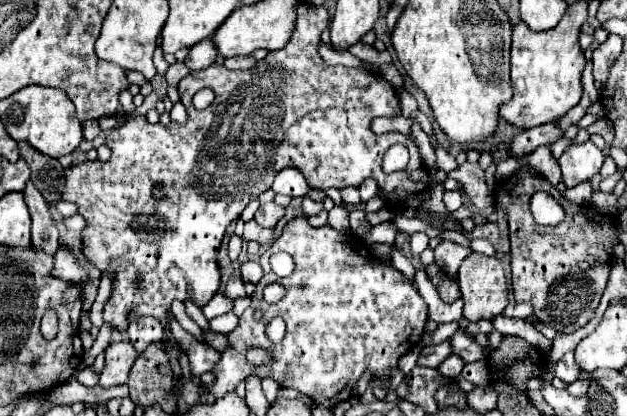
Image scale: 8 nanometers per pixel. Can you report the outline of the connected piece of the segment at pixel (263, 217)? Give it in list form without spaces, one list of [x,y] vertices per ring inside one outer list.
[[[275,201],[271,203],[263,203],[257,213],[255,213],[255,221],[261,225],[261,227],[275,227],[277,221],[285,215],[285,209],[281,205],[277,205]]]

